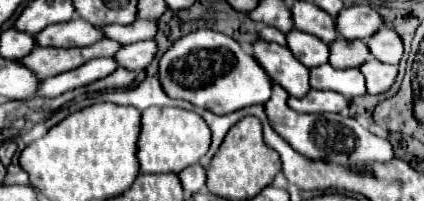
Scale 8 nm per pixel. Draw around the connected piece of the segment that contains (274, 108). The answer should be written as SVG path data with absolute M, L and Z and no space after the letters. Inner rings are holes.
M273 84L273 94L271 98L263 104L267 118L271 118L271 128L283 140L287 140L299 154L305 158L311 156L315 160L327 160L327 162L337 162L337 164L359 164L359 160L367 162L387 162L393 158L393 152L357 152L357 150L393 150L389 140L383 140L375 134L371 134L367 128L363 128L355 118L341 116L341 114L299 114L291 108L287 108L287 92L279 86ZM337 148L345 150L355 150L355 152L337 152Z

